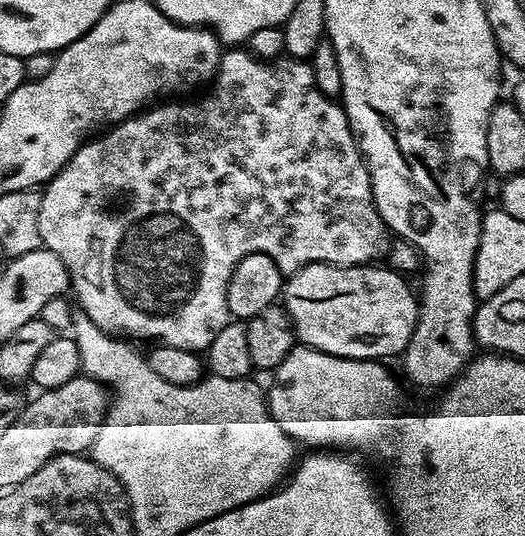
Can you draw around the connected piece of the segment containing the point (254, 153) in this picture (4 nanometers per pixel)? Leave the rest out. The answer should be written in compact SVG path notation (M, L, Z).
M228 49L221 54L216 78L211 80L201 99L192 99L189 103L164 101L107 128L82 144L74 157L70 157L66 166L43 188L38 209L40 242L57 254L69 271L70 291L76 294L80 302L77 303L79 310L85 311L90 321L104 331L133 340L156 339L152 341L166 347L204 353L214 337L218 337L218 333L222 333L222 329L230 322L226 289L242 257L262 253L270 257L274 265L278 265L281 275L287 277L311 263L333 263L339 267L368 265L375 260L372 258L379 251L381 254L385 246L386 228L372 200L370 173L356 138L348 128L348 114L343 106L333 96L323 95L318 89L311 62L283 57L267 63L264 59L255 59L244 50L248 49Z

